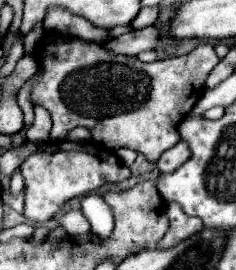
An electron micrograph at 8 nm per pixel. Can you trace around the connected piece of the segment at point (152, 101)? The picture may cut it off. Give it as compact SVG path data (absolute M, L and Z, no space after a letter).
M48 34L38 42L38 62L46 68L36 88L32 90L32 102L42 104L54 120L50 130L50 140L66 140L68 132L76 126L86 126L92 130L92 138L96 144L102 144L108 150L132 148L142 152L150 162L156 162L160 154L172 148L178 140L178 122L190 114L194 104L204 92L204 82L212 68L218 64L214 48L210 44L200 44L194 52L176 58L156 60L156 62L140 62L134 56L116 56L106 52L100 44L88 44L78 38L64 38L58 34Z

